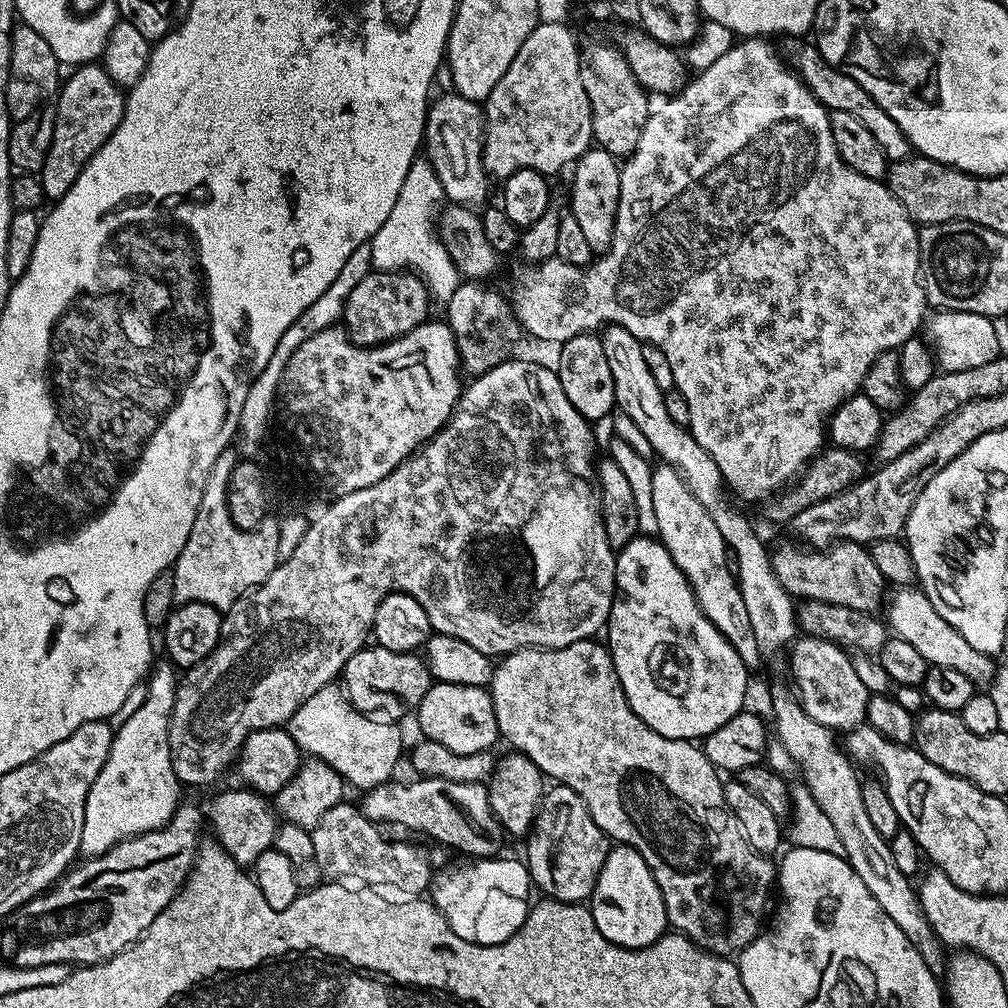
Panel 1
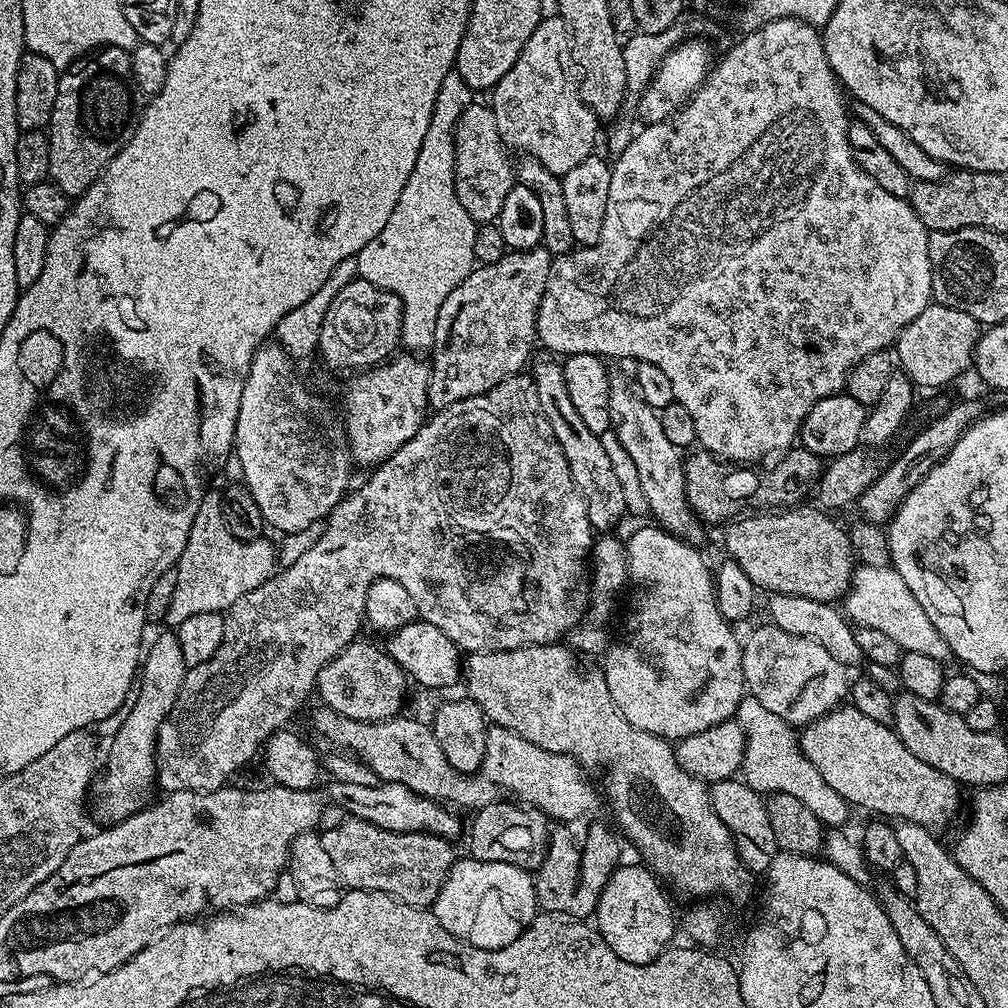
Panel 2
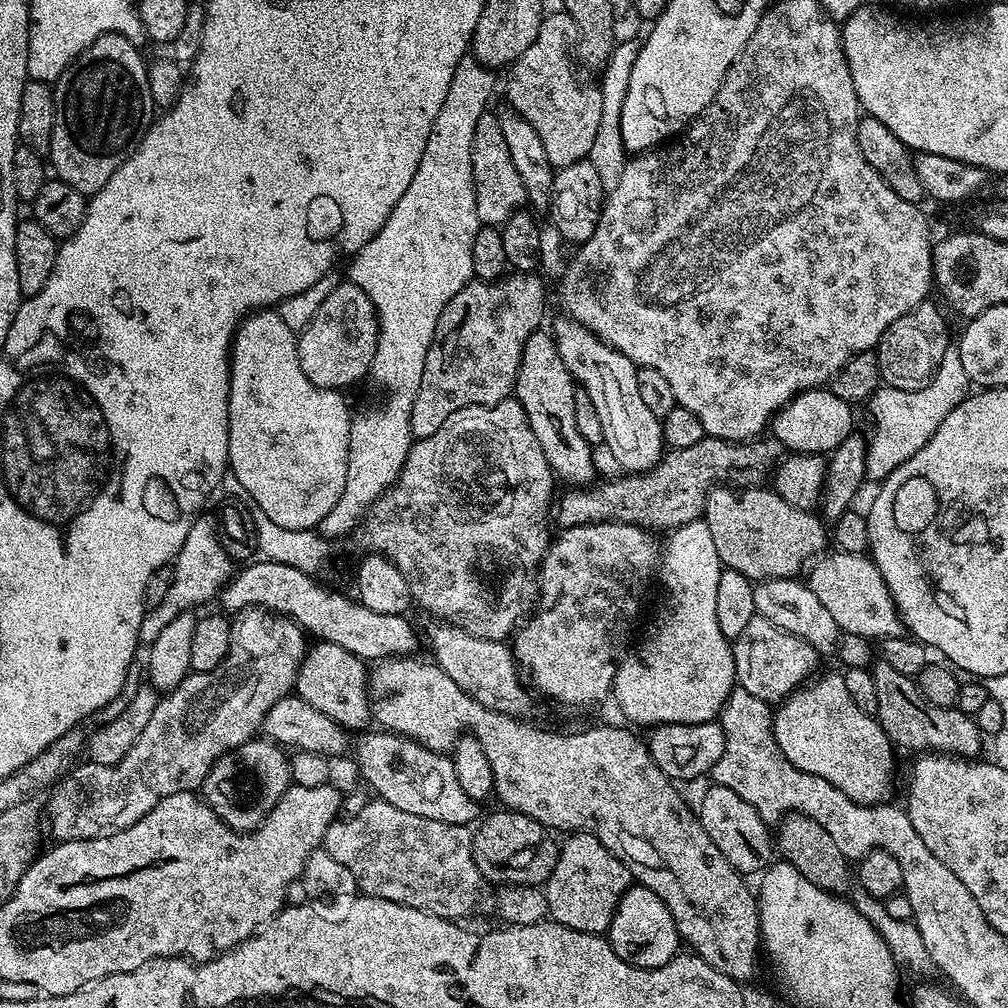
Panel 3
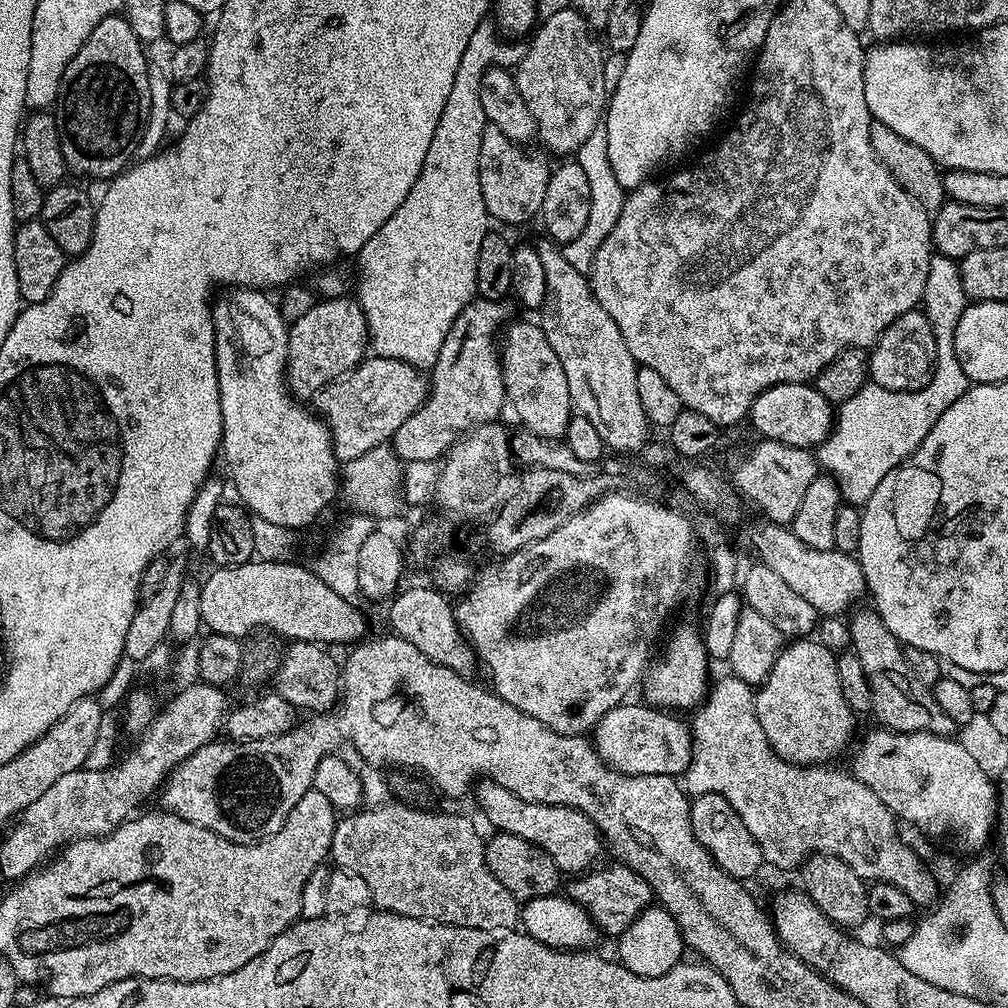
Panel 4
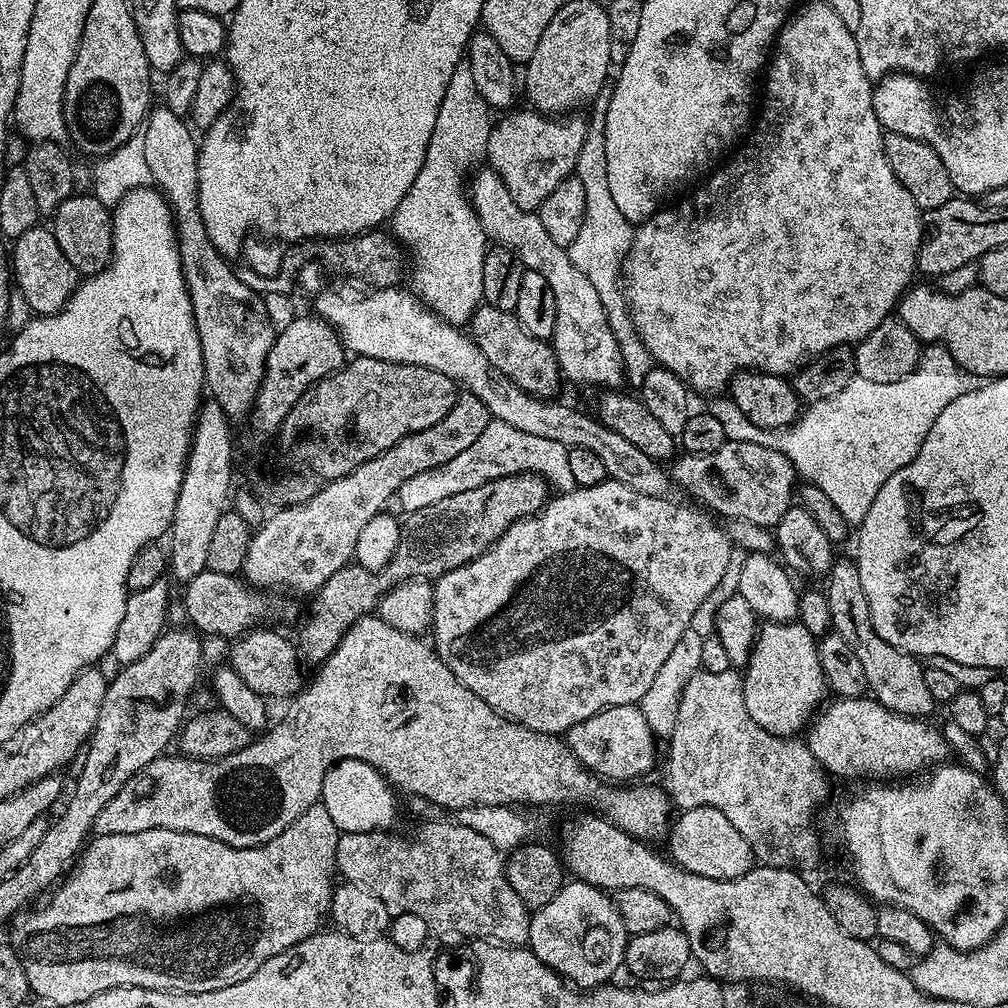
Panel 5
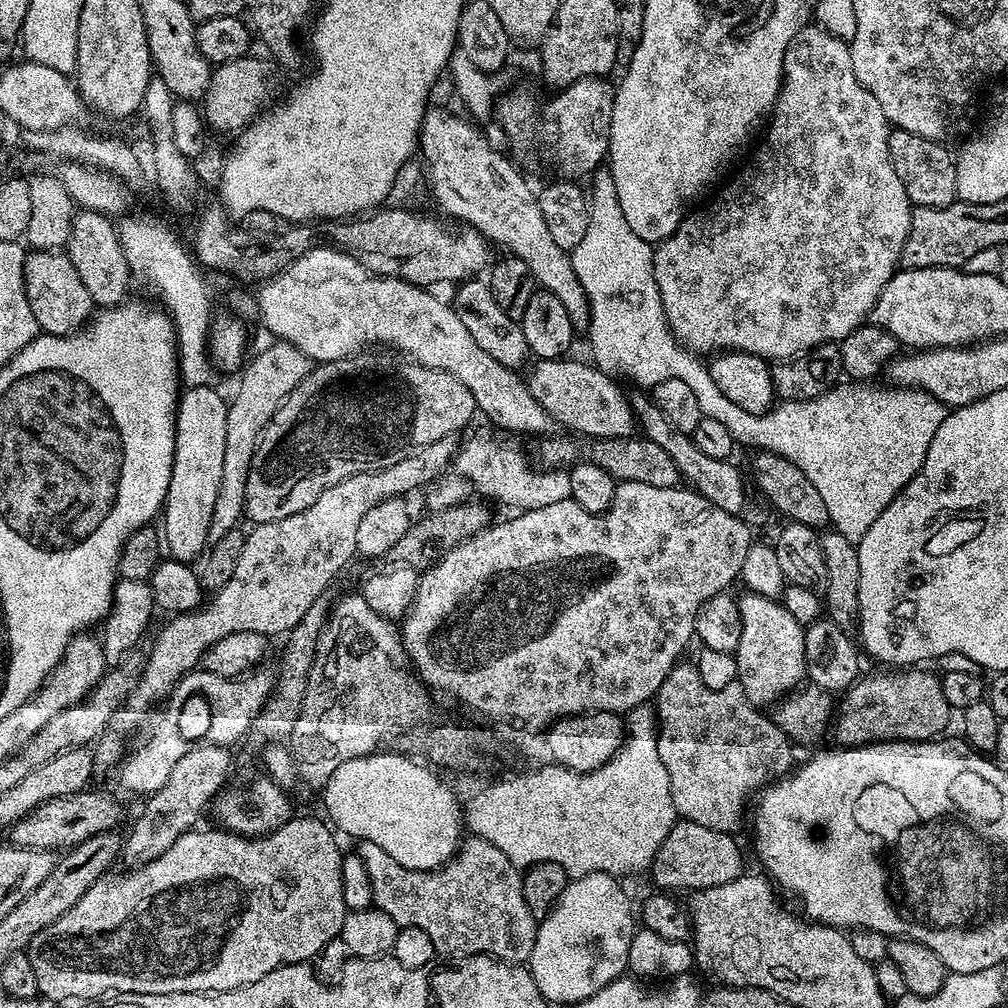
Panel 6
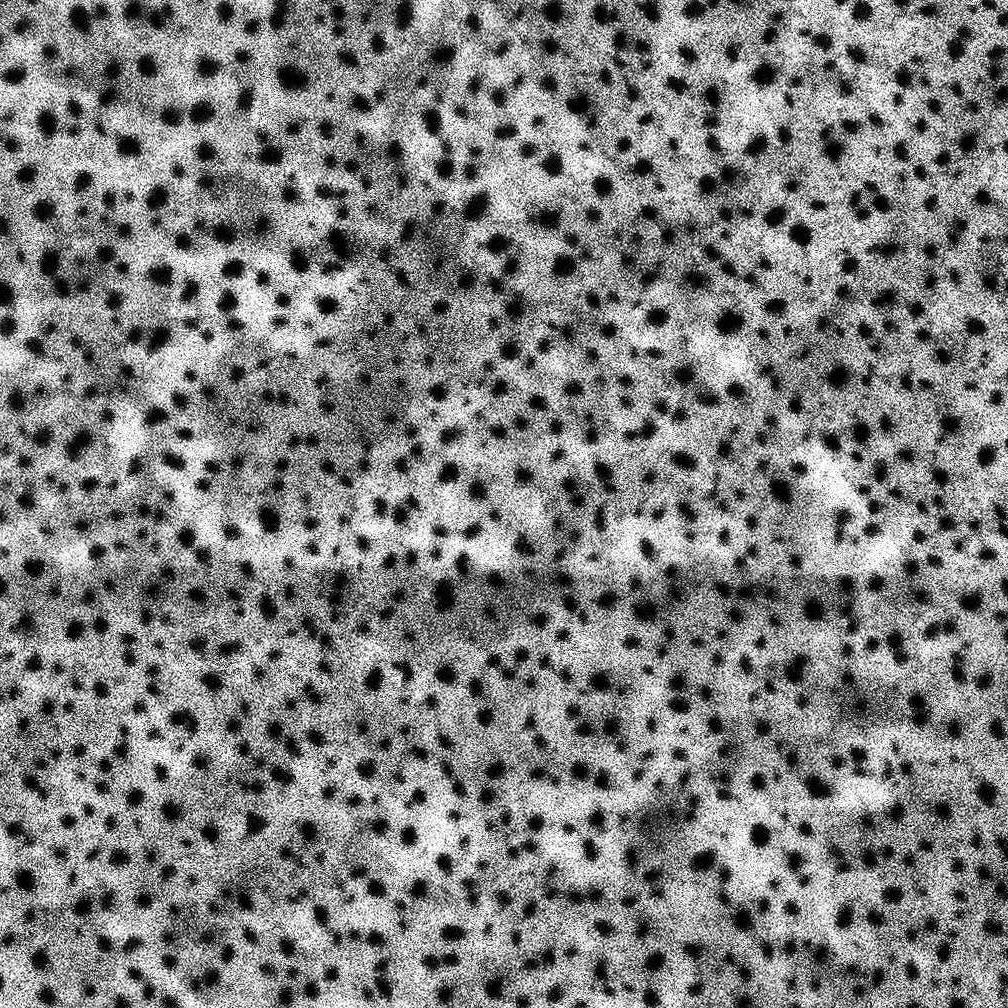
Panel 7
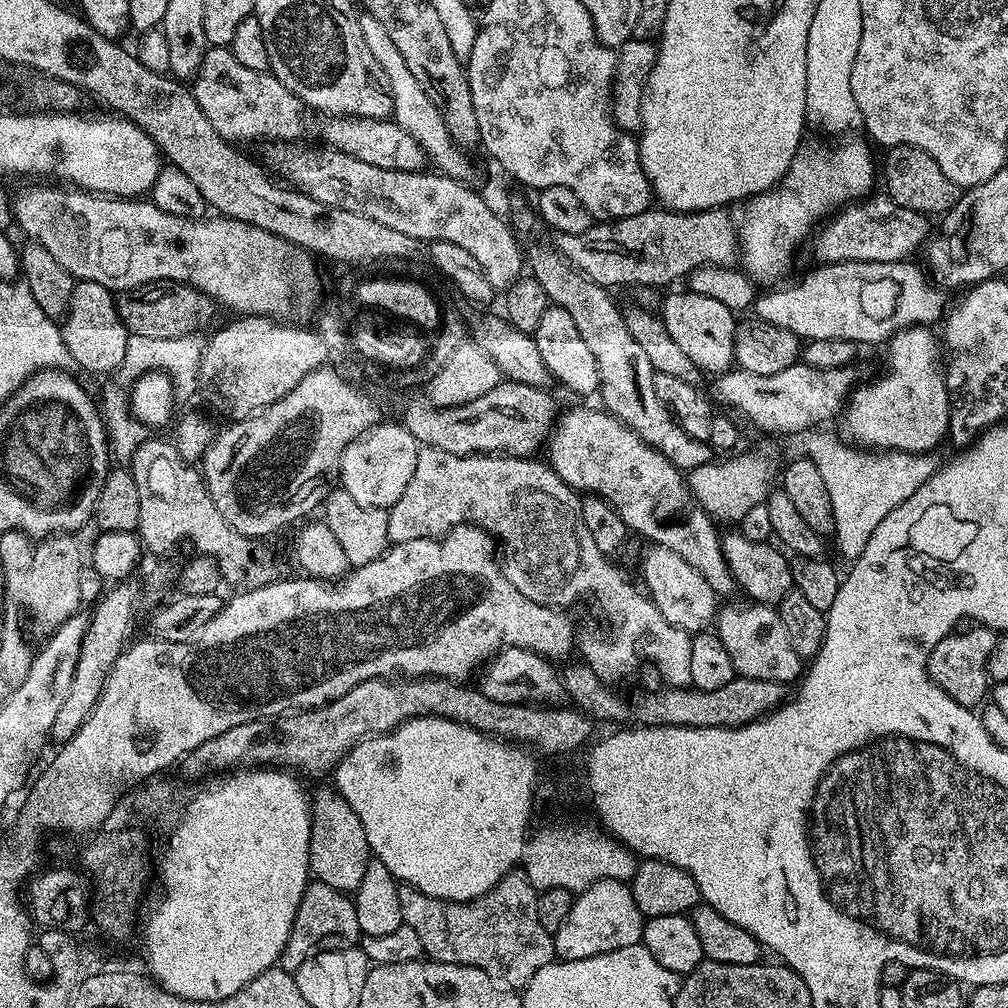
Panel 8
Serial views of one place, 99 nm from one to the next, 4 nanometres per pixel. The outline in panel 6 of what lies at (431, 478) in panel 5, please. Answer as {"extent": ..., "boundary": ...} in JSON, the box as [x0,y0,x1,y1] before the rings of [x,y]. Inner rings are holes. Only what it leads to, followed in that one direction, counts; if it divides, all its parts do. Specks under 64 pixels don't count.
{"extent":[453,432,564,511],"boundary":[[[480,432],[474,435],[465,444],[463,441],[453,460],[453,469],[455,475],[465,479],[473,491],[479,491],[488,498],[495,497],[498,501],[516,508],[514,510],[528,511],[530,509],[541,509],[564,498],[564,476],[561,471],[539,470],[540,472],[538,472],[530,468],[525,454],[516,443],[500,440],[488,432]]]}

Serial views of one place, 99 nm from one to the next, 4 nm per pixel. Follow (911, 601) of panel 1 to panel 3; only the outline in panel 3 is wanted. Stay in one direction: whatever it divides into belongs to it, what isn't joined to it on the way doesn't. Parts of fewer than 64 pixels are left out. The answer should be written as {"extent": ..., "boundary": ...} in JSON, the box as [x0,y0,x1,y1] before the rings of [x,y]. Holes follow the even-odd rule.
{"extent":[806,550,902,642],"boundary":[[[832,550],[821,555],[811,565],[807,576],[806,585],[826,606],[841,633],[862,634],[872,642],[885,636],[901,635],[902,621],[897,613],[896,603],[871,555]]]}

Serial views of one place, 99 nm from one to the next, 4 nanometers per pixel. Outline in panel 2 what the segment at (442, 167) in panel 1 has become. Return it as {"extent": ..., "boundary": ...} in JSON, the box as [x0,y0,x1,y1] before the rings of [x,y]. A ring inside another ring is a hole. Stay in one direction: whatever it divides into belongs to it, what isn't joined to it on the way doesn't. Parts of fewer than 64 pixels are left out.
{"extent":[456,102,514,225],"boundary":[[[474,102],[466,110],[462,110],[462,118],[456,123],[456,189],[458,202],[462,202],[466,214],[476,225],[491,224],[502,210],[502,202],[506,202],[506,194],[510,194],[514,183],[514,164],[508,161],[509,149],[504,147],[504,139],[498,134],[498,118],[494,118],[491,107],[487,103]]]}

